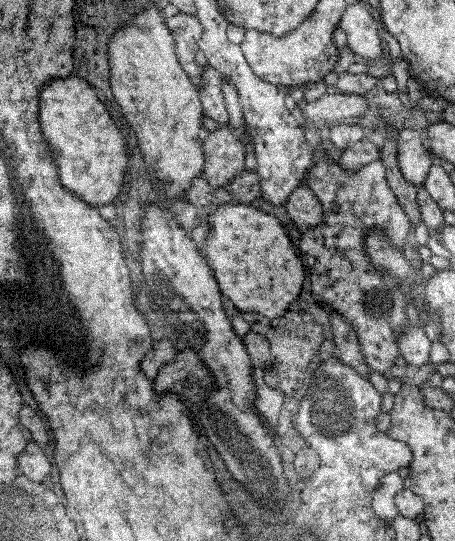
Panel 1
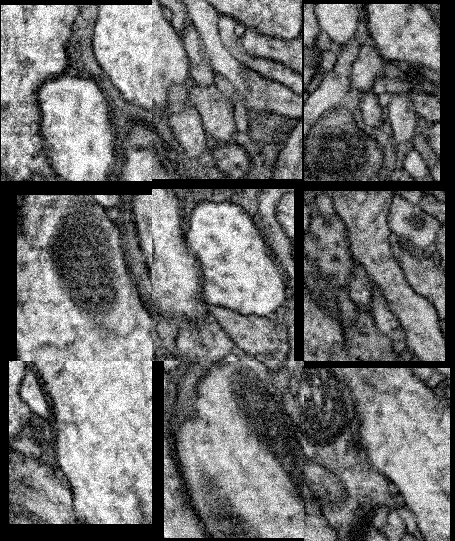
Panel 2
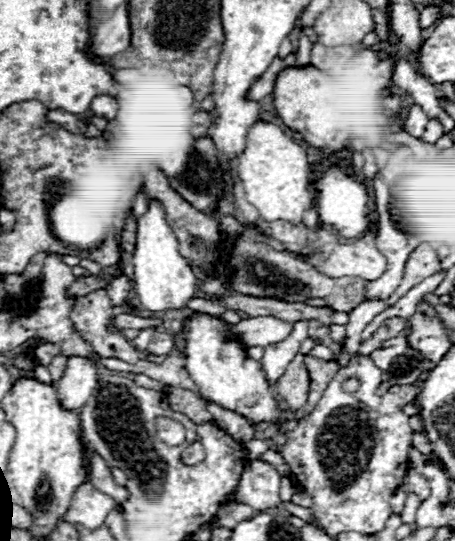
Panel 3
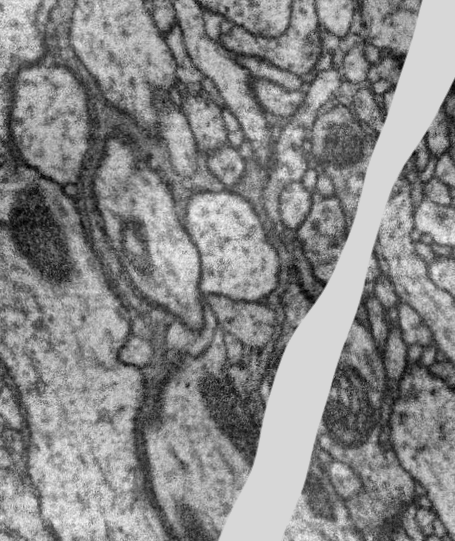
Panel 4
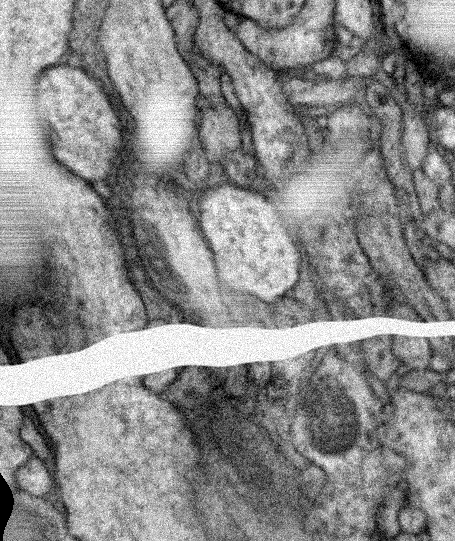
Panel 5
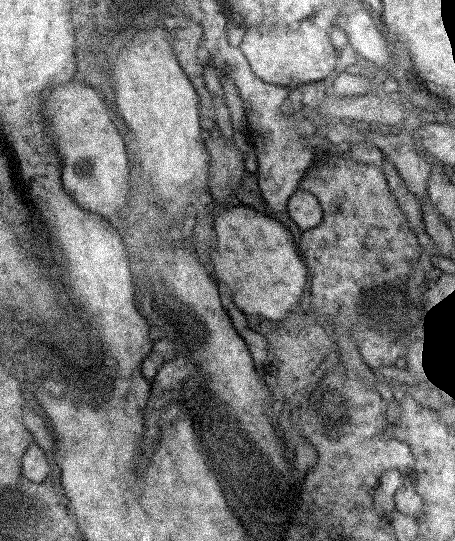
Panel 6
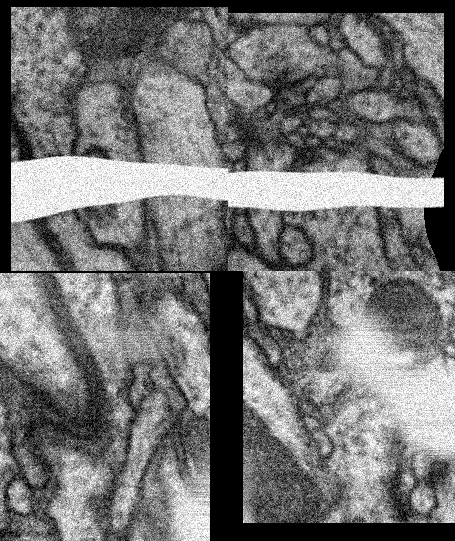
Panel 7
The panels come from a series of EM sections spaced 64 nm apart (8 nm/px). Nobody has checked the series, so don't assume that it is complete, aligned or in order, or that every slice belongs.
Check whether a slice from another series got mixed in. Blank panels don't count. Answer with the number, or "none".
3

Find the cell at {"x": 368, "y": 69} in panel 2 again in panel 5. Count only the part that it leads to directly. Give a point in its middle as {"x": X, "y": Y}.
{"x": 362, "y": 65}

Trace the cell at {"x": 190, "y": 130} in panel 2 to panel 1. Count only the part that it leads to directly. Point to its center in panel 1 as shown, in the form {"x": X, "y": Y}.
{"x": 201, "y": 195}

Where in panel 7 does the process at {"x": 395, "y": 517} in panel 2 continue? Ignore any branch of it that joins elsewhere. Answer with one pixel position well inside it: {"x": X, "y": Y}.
{"x": 423, "y": 499}

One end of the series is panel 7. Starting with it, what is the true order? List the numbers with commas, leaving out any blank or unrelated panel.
7, 6, 1, 5, 4, 2

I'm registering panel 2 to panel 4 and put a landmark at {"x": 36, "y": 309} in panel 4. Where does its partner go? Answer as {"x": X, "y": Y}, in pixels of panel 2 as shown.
{"x": 69, "y": 329}

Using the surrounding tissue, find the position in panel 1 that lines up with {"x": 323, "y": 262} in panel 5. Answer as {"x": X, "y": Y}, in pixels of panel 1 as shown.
{"x": 325, "y": 272}

